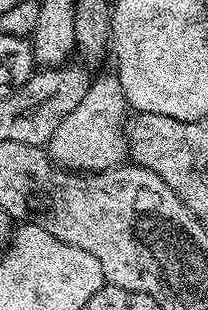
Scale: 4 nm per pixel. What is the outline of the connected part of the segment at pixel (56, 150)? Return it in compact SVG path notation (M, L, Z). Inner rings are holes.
M113 72L106 73L103 77L95 76L84 99L80 99L75 109L64 115L60 127L52 131L52 139L48 142L50 160L60 170L77 171L82 175L112 169L123 164L128 157L124 128L127 120L126 96L117 76Z

